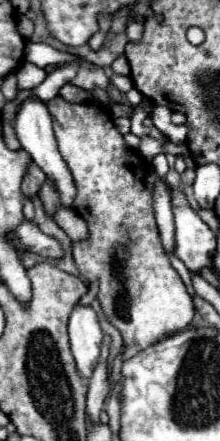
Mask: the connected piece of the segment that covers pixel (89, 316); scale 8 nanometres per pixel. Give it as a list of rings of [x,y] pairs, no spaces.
[[[77,304],[69,318],[69,338],[71,352],[77,362],[77,372],[81,378],[89,378],[99,360],[99,348],[103,332],[97,320],[97,312],[91,306]]]

